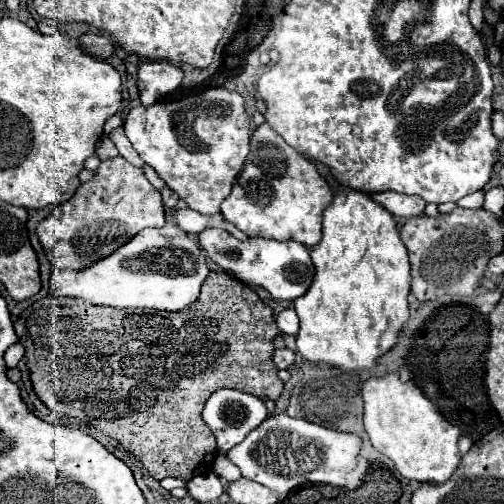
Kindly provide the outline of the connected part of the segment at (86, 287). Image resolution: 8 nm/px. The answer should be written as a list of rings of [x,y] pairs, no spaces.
[[[166,216],[166,226],[160,230],[142,230],[126,246],[118,248],[108,258],[92,264],[82,272],[52,270],[52,296],[78,296],[98,306],[114,308],[154,308],[182,310],[188,308],[200,294],[200,286],[210,274],[206,256],[192,234],[182,232]]]

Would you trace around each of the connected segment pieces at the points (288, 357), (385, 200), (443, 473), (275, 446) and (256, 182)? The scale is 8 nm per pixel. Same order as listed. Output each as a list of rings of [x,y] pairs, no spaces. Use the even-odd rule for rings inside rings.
[[[289,348],[276,349],[273,360],[279,370],[285,370],[294,363],[295,352]]]
[[[378,192],[374,194],[374,200],[382,204],[390,214],[402,216],[402,218],[414,218],[424,214],[426,202],[422,198],[414,198],[408,194],[398,194],[398,192]]]
[[[398,374],[368,378],[362,386],[362,398],[364,398],[364,428],[372,446],[382,454],[386,454],[396,464],[398,472],[404,478],[418,482],[438,482],[438,484],[450,478],[450,474],[456,470],[460,462],[460,452],[456,446],[460,430],[444,418],[444,414],[422,394],[422,390],[414,384],[414,380],[402,382]]]
[[[280,414],[268,416],[226,456],[242,470],[244,478],[270,488],[280,500],[284,500],[306,482],[346,486],[346,476],[356,468],[358,452],[360,438],[354,434],[336,432],[302,418]]]
[[[262,122],[250,140],[250,154],[246,160],[246,172],[240,174],[232,186],[230,196],[222,202],[222,214],[228,222],[240,228],[246,236],[262,236],[272,240],[294,240],[312,248],[322,236],[322,212],[332,202],[332,190],[320,176],[314,162],[296,154],[296,150],[276,132],[268,122]]]

